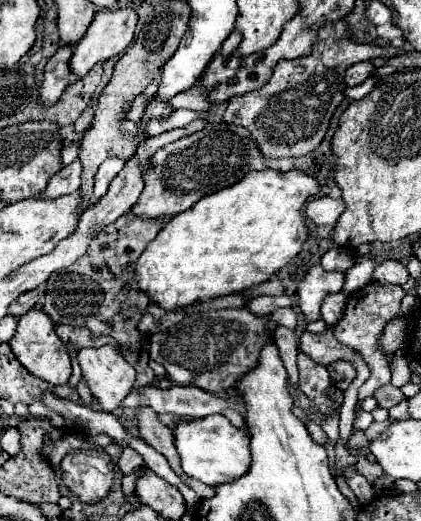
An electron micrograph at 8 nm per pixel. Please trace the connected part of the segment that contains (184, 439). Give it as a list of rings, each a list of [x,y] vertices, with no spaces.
[[[222,414],[178,424],[174,430],[174,444],[182,456],[182,470],[208,486],[216,488],[226,482],[234,482],[250,470],[250,436],[244,430],[232,426]]]

